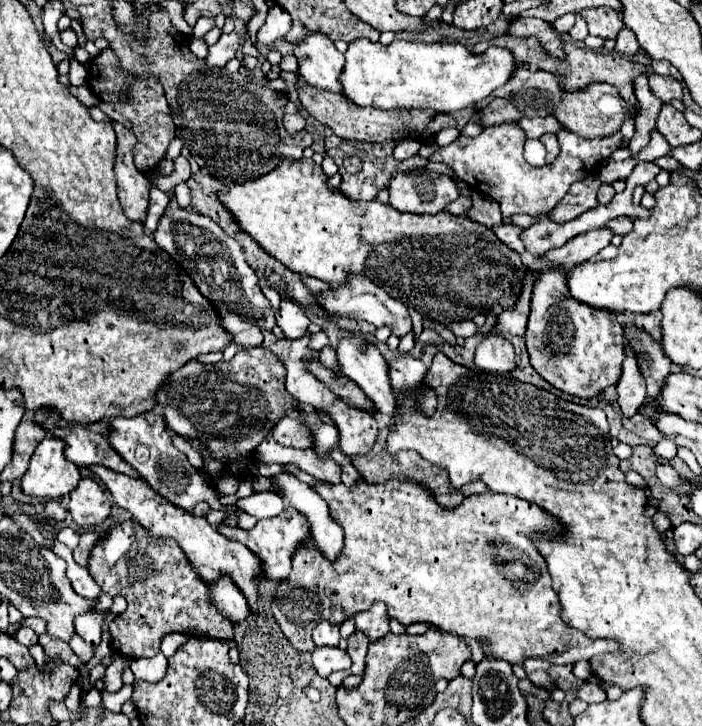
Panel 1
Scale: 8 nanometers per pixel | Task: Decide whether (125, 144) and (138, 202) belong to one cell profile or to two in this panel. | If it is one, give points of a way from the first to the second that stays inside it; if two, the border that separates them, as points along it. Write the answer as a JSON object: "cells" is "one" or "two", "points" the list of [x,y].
{"cells":"one","points":[[118,162]]}

